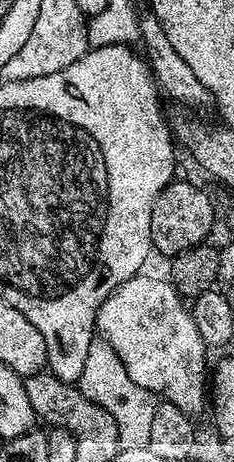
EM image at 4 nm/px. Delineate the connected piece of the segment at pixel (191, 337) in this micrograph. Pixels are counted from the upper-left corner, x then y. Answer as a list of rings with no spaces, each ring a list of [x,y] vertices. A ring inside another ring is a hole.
[[[138,275],[127,279],[97,312],[96,332],[119,355],[127,375],[154,398],[170,401],[190,415],[207,409],[207,346],[195,327],[190,306],[172,280]]]

